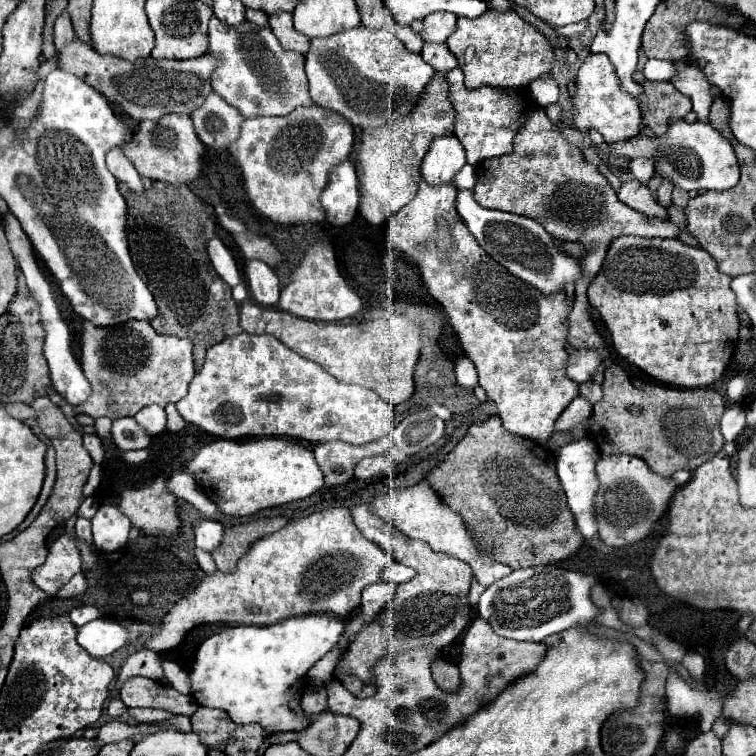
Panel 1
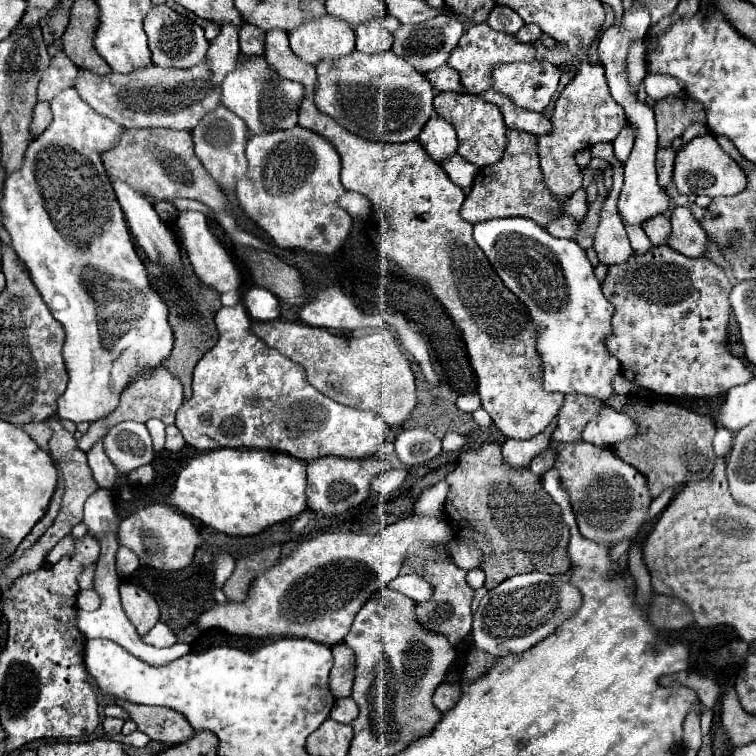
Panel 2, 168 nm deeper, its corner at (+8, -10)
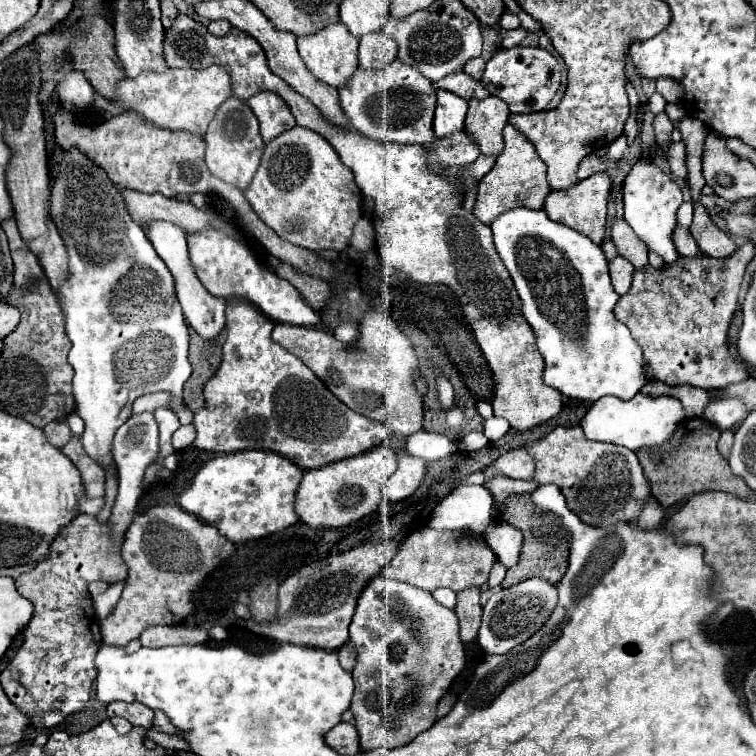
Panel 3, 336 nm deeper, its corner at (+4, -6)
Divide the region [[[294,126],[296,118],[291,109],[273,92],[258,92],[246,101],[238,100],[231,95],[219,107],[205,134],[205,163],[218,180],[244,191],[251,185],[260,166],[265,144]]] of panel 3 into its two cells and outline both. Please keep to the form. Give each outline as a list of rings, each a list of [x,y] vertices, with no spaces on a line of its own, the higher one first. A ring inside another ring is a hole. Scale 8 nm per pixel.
[[[258,92],[246,100],[251,111],[257,116],[260,134],[265,144],[296,126],[296,118],[281,97],[273,92]]]
[[[233,95],[227,98],[210,122],[204,142],[205,163],[209,171],[217,176],[218,180],[232,184],[241,191],[246,190],[260,166],[265,148],[257,116],[251,111],[246,101],[238,100]]]

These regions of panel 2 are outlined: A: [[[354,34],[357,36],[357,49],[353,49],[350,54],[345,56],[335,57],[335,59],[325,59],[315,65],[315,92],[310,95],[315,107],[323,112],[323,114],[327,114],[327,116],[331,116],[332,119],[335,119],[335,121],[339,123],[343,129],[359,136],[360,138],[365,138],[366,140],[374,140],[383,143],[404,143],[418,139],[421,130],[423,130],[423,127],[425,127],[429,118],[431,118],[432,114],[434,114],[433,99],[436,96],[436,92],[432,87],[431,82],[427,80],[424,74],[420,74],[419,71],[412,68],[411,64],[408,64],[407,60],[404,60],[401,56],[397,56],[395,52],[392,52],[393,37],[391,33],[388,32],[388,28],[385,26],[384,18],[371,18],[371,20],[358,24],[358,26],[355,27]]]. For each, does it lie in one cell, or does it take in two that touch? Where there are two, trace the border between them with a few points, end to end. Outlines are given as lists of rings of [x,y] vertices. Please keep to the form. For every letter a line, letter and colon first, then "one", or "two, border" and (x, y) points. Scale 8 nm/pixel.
A: two, border (355, 49), (367, 53), (391, 50)

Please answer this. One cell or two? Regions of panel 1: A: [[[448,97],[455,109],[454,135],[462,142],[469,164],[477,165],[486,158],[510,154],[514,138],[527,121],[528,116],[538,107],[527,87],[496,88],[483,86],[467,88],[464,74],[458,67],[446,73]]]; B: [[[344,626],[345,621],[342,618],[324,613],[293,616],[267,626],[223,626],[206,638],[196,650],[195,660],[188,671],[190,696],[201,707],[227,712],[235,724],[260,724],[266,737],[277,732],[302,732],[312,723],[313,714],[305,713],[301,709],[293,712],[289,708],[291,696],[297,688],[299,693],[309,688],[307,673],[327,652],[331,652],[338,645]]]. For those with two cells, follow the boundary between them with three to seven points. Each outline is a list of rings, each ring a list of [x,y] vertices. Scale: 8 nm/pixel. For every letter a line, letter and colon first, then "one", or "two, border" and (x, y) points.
A: one
B: one

